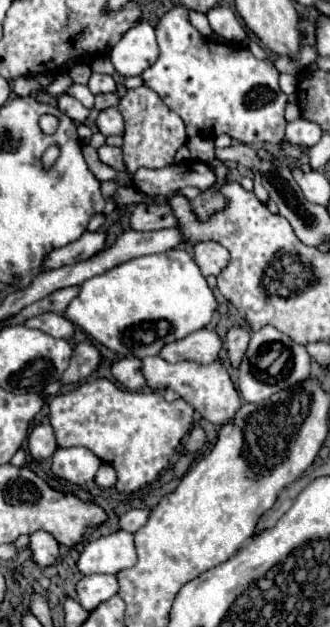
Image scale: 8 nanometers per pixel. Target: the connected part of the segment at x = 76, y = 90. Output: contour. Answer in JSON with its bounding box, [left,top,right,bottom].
[67,85,93,109]

